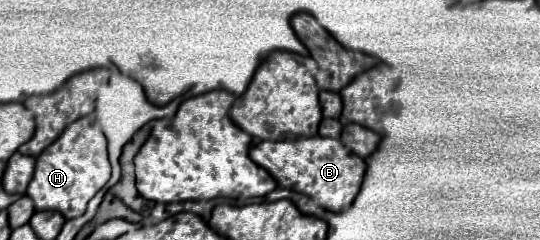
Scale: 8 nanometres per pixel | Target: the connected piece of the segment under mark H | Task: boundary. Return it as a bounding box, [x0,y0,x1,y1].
[28,114,110,218]

